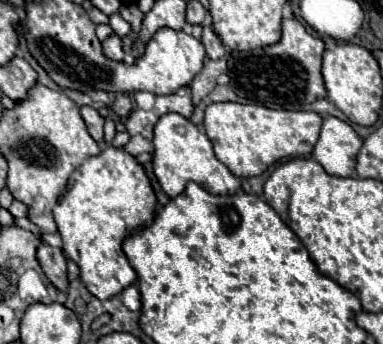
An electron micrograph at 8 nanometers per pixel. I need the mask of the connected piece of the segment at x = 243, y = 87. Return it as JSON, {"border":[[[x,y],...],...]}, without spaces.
{"border":[[[284,19],[282,21],[282,39],[270,47],[254,49],[254,51],[232,51],[228,59],[228,77],[230,87],[238,97],[250,99],[258,105],[270,109],[302,109],[302,105],[314,103],[316,99],[326,97],[326,87],[322,79],[322,53],[324,41],[310,35],[298,19]]]}

